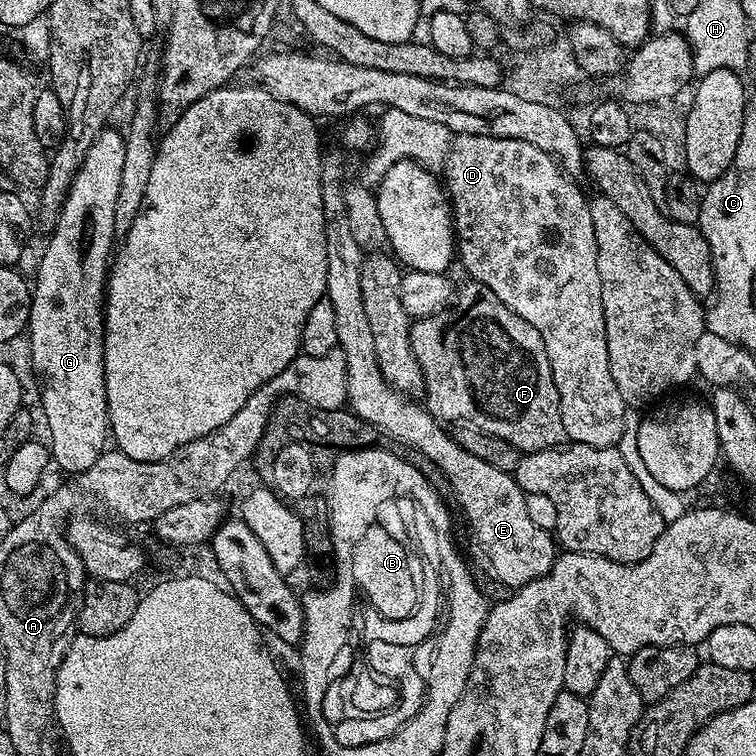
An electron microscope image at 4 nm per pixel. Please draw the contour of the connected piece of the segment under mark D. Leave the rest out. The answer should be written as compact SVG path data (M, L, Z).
M457 135L452 142L452 148L444 160L442 169L442 184L448 194L448 203L452 206L452 222L456 230L456 250L458 264L468 271L467 275L477 280L482 286L494 290L510 310L514 310L534 330L542 334L542 342L546 346L546 354L550 358L550 370L554 374L554 386L558 386L558 398L562 410L562 426L566 426L569 441L598 446L599 448L617 447L624 429L624 414L626 405L622 394L618 394L618 386L614 386L614 374L610 374L610 358L606 350L606 318L602 310L602 278L598 278L598 254L594 238L594 222L588 209L590 200L580 193L577 181L569 176L550 154L538 150L530 142L522 142L514 138L498 138L497 136L466 136Z

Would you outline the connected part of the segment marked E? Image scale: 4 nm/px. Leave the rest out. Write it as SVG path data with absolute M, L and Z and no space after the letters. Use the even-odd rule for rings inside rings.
M323 153L320 181L326 230L326 299L334 306L338 351L346 358L347 407L378 429L381 437L389 436L405 444L405 449L426 454L426 458L446 474L452 496L460 503L481 554L508 590L544 576L556 561L558 544L553 533L534 526L534 521L526 514L526 493L518 486L515 475L490 466L490 462L482 462L482 458L474 458L474 454L466 454L427 407L411 404L405 393L397 392L386 382L378 366L378 354L374 354L374 338L362 306L362 262L366 252L358 246L354 230L350 230L350 218L346 218L344 160L338 153Z

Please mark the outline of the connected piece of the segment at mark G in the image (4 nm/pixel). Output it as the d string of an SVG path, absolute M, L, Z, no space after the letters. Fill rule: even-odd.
M105 130L98 134L94 146L86 150L86 158L74 178L74 182L68 191L66 202L60 211L60 217L56 223L56 229L47 237L48 245L44 248L44 257L40 260L40 265L36 268L36 282L31 285L32 305L30 306L29 322L26 329L26 339L28 338L28 348L32 351L32 364L36 367L38 375L44 379L44 393L40 396L40 404L44 407L44 420L48 423L48 436L51 451L54 453L54 464L61 473L73 472L79 474L90 470L94 462L106 450L104 443L110 440L110 425L108 423L108 399L106 398L106 382L104 381L104 294L106 291L106 281L108 278L108 269L110 267L110 257L114 252L114 243L117 239L114 230L114 202L118 199L118 181L122 179L122 162L126 159L126 146L124 145L124 136L121 133Z

